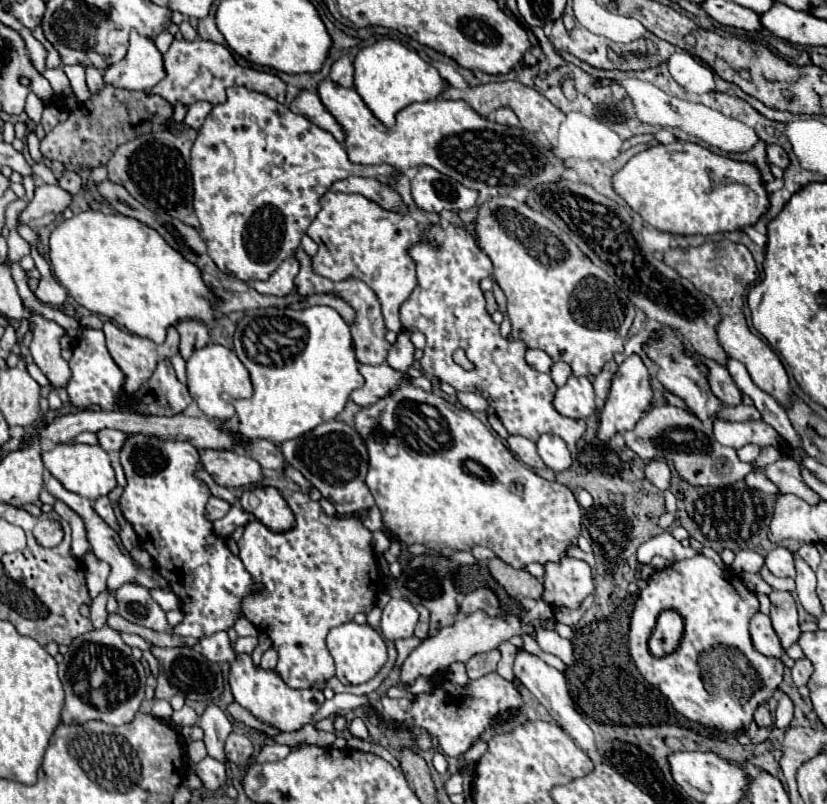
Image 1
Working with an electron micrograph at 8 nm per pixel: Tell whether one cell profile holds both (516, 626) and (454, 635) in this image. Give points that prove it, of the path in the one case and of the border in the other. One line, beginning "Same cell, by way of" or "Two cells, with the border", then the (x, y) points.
Same cell, by way of (486, 639)

